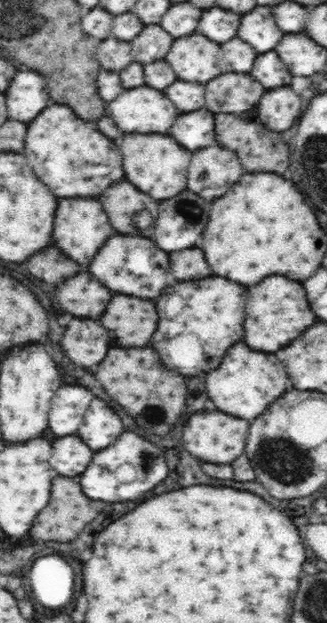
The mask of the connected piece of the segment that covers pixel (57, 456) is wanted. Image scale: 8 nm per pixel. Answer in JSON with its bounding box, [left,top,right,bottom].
[49,436,93,476]

